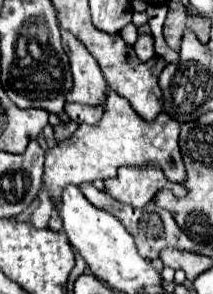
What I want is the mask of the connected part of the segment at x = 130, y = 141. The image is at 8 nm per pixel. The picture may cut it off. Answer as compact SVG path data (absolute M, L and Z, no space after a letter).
M109 92L105 100L103 118L97 124L93 126L79 124L77 132L71 138L55 142L55 146L45 150L43 186L47 188L53 204L59 206L61 192L67 184L83 184L93 182L97 178L107 180L113 178L123 164L143 166L151 162L161 166L167 180L183 182L185 168L177 138L179 138L179 122L175 118L161 112L153 122L145 122L135 114L135 110L125 102L125 98Z

